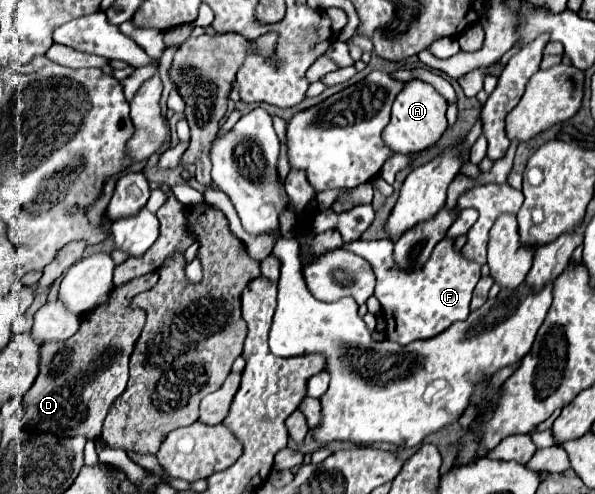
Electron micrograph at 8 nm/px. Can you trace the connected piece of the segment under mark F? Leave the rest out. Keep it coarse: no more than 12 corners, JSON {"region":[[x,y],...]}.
{"region":[[444,238],[420,268],[390,240],[346,246],[378,278],[386,338],[402,346],[466,320],[480,264]]}

